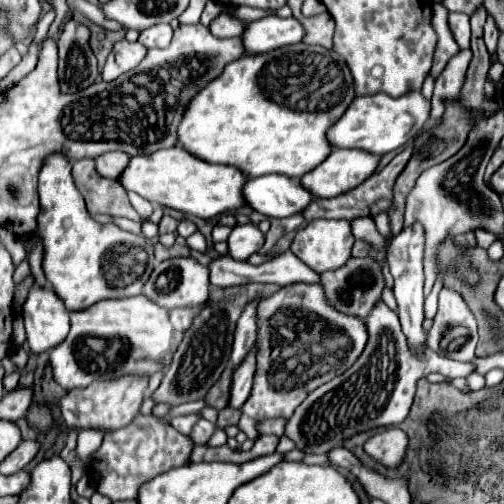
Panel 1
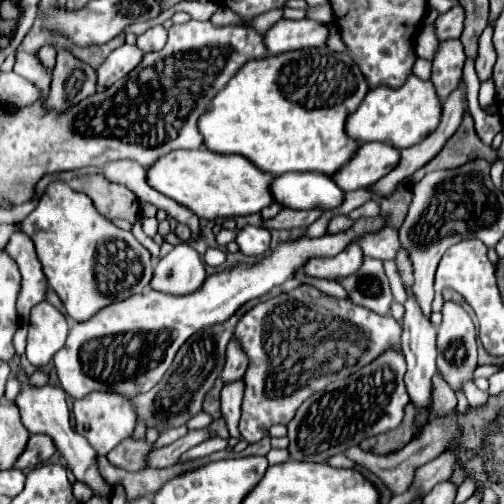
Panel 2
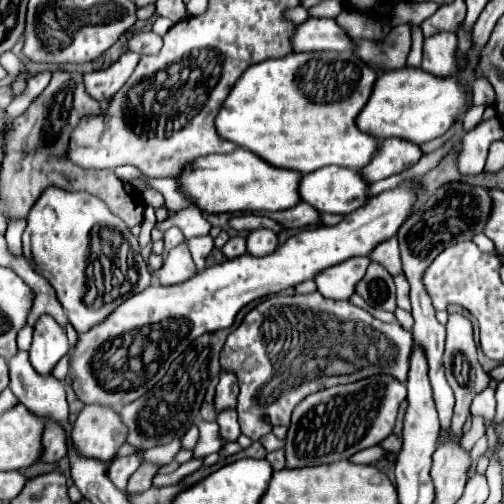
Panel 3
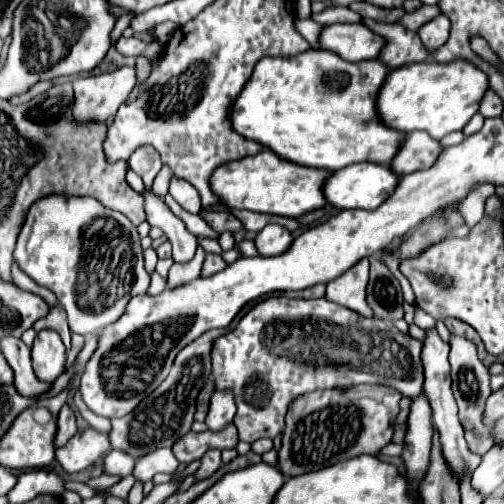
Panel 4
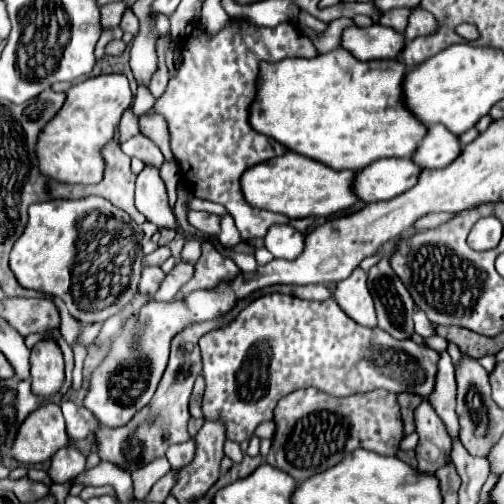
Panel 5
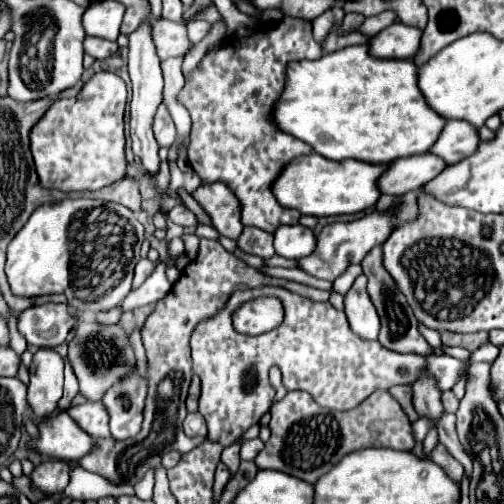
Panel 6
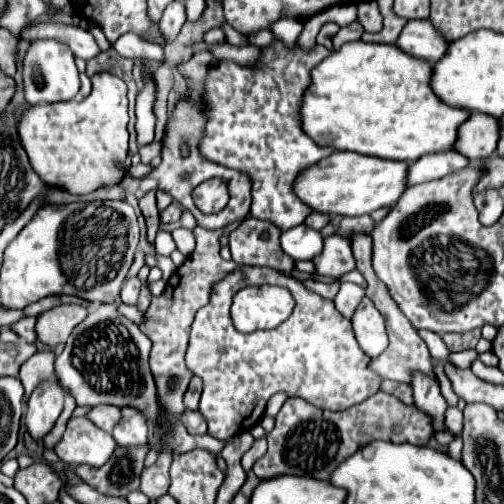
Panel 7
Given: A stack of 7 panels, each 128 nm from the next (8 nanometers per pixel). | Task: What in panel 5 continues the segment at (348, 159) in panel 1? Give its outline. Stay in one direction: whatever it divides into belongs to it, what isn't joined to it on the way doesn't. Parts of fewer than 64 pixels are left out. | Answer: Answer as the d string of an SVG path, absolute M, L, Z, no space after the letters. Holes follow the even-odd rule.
M434 124L428 128L412 160L420 164L420 168L444 168L456 160L460 150L462 146L458 142L458 136L448 132L444 126Z

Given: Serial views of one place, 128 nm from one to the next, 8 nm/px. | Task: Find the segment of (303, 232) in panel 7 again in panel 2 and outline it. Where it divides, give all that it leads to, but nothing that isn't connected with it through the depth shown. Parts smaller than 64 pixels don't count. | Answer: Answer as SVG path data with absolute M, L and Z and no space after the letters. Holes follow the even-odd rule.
M244 226L236 232L236 244L244 256L262 256L270 250L270 232L258 226Z

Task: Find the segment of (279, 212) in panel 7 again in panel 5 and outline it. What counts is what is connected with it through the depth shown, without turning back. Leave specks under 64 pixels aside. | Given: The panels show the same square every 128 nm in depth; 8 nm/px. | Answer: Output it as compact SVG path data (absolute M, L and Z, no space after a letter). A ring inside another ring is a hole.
M230 18L226 22L226 26L216 34L202 32L198 36L188 36L184 42L180 42L180 54L182 54L182 60L178 66L178 74L168 82L164 94L156 98L156 104L144 114L164 116L164 120L168 124L168 134L170 134L170 148L180 166L180 178L182 178L182 182L186 182L192 188L196 198L218 202L218 204L226 206L236 222L242 242L248 242L252 238L264 238L272 224L288 224L290 218L248 206L240 192L240 176L246 168L286 152L286 148L282 148L282 144L278 144L276 140L272 140L268 136L254 132L248 124L248 108L256 96L258 66L262 60L280 62L288 56L312 58L318 52L316 52L314 44L310 42L310 38L306 38L302 32L298 32L288 22L282 22L276 28L264 28L264 26L252 24L244 18Z

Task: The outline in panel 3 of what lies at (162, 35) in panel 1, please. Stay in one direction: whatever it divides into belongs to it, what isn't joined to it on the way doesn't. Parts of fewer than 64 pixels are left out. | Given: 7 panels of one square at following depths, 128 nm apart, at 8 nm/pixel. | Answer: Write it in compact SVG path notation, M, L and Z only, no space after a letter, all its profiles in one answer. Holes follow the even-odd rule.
M140 30L128 40L128 48L138 54L158 54L162 48L162 36L158 36L152 30L148 30L148 32Z

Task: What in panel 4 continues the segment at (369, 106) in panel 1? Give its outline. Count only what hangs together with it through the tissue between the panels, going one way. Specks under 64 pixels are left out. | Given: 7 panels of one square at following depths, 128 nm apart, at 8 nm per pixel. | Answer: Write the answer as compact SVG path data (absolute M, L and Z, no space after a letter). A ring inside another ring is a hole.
M454 60L448 64L420 62L404 68L390 70L376 98L376 112L384 126L402 134L412 130L424 130L434 140L462 130L468 120L478 112L480 100L488 90L488 78L474 64L466 60Z

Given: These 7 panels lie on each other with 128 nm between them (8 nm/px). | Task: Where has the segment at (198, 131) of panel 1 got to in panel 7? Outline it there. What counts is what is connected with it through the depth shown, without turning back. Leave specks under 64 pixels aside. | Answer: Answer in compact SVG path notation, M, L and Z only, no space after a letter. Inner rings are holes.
M364 40L346 42L340 50L326 56L318 68L312 68L310 84L302 96L300 128L304 128L304 134L316 144L386 160L414 162L418 156L450 150L458 126L470 116L470 112L442 104L430 88L430 76L430 62L408 56L392 44L368 44Z

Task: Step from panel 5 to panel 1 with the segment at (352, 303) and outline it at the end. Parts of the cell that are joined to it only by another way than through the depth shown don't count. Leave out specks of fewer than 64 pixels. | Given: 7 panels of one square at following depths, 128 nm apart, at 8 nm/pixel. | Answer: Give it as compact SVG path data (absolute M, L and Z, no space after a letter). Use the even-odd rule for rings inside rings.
M312 220L296 232L290 250L314 272L324 272L344 266L352 244L350 220Z

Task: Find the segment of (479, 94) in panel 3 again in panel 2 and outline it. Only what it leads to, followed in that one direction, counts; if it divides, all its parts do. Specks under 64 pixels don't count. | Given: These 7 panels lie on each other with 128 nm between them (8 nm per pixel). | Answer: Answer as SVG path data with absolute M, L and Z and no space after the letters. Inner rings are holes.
M486 26L482 36L480 36L480 48L478 48L478 58L476 58L476 72L480 80L488 80L492 76L492 68L496 62L496 50L492 44L492 26Z

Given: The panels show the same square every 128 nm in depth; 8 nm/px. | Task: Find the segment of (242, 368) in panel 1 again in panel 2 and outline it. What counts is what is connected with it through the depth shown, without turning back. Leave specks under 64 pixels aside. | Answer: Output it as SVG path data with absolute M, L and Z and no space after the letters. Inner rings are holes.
M236 380L236 382L226 384L222 388L222 416L226 418L230 436L234 436L234 438L240 438L238 420L240 420L242 396L244 396L244 382L242 380Z

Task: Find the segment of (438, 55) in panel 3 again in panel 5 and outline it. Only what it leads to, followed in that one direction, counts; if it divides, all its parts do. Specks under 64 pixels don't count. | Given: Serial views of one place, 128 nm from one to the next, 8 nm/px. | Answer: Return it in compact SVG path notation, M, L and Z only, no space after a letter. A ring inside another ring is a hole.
M418 6L416 12L410 16L406 36L426 36L432 32L436 32L436 18Z

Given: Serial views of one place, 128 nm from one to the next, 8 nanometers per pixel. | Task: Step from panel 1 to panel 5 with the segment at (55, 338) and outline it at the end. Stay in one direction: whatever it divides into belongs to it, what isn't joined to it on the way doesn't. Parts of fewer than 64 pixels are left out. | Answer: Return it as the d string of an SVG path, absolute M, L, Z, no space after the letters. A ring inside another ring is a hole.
M42 338L30 356L32 390L44 400L52 400L64 382L64 358L60 346L52 338Z

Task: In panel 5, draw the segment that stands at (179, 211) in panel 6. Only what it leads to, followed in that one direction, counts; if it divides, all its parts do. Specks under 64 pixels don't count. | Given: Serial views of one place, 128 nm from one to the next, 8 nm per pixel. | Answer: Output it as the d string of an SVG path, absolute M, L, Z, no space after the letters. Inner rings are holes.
M190 212L188 220L194 228L198 228L206 234L212 234L212 236L220 234L220 216L214 216L208 212Z

